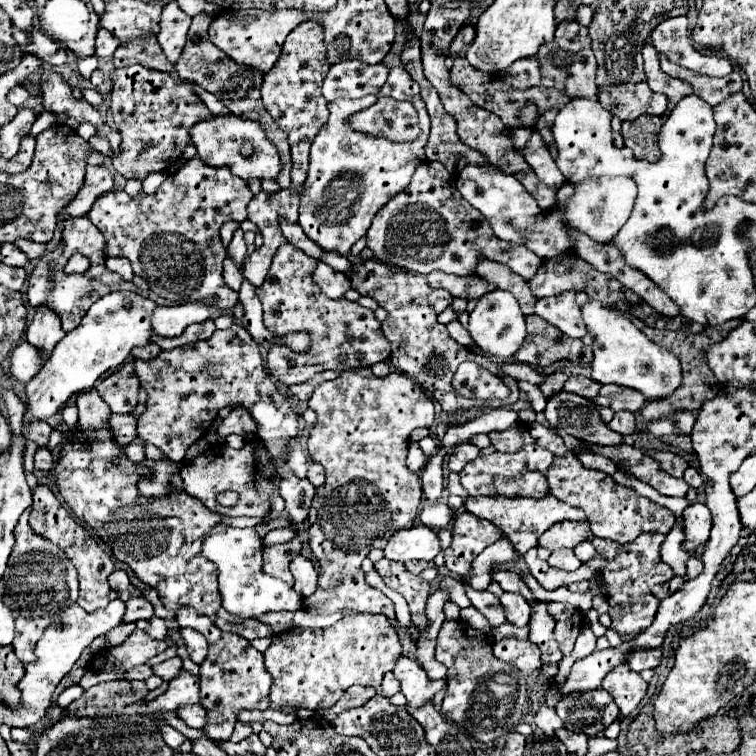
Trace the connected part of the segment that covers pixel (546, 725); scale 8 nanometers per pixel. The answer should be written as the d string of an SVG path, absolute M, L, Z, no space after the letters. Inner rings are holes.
M542 705L540 707L540 711L536 713L536 727L544 733L544 735L548 735L548 737L554 737L556 735L556 731L564 725L562 723L562 719L556 715L556 711L552 709L552 707L546 707L546 705Z

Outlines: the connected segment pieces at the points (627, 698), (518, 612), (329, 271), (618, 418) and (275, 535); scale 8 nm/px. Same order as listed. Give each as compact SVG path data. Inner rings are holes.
M622 665L604 677L602 689L614 697L614 703L618 705L622 717L628 717L644 699L648 683L638 673L630 671L628 665Z
M504 593L504 595L500 597L500 603L502 603L502 607L504 607L504 611L506 611L506 619L508 619L510 623L514 623L516 627L528 625L532 609L530 609L530 605L526 603L526 599L522 599L522 595Z
M318 261L318 267L312 273L314 283L320 287L320 291L330 297L330 299L340 299L344 297L344 293L352 287L350 279L346 275L342 275L340 271L334 271L330 265Z
M618 411L614 419L608 423L608 427L618 431L620 435L632 435L636 433L636 417L630 411Z
M292 527L274 529L274 531L270 531L270 533L264 537L264 545L266 545L266 547L270 547L270 545L278 545L278 543L284 543L284 541L288 541L292 535L294 535Z

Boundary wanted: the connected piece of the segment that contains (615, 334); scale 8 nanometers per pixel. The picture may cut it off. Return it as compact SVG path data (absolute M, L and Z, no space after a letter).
M586 301L582 305L584 323L594 335L594 361L592 361L592 379L606 385L622 385L640 391L646 399L662 399L674 393L682 381L680 361L666 349L652 343L626 315L620 315L616 309L608 309L598 301Z

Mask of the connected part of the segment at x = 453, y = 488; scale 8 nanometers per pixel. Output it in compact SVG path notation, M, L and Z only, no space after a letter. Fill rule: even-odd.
M450 473L450 475L448 475L448 491L450 491L452 495L468 497L468 493L464 491L464 487L462 487L462 483L460 483L460 477L458 477L458 473Z

